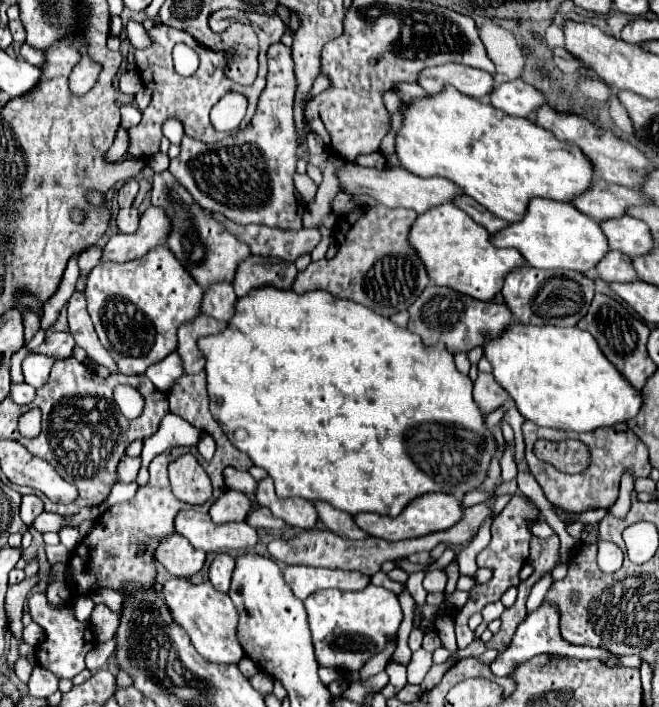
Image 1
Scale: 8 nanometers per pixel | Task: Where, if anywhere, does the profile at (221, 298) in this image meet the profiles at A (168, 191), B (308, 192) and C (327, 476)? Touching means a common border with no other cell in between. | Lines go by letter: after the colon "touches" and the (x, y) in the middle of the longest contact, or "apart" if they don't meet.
A: touches (218, 282)
B: apart
C: touches (234, 310)

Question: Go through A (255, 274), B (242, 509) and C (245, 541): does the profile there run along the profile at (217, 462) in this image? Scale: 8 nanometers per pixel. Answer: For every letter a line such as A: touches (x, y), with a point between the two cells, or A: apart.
A: apart
B: touches (215, 500)
C: touches (200, 511)

